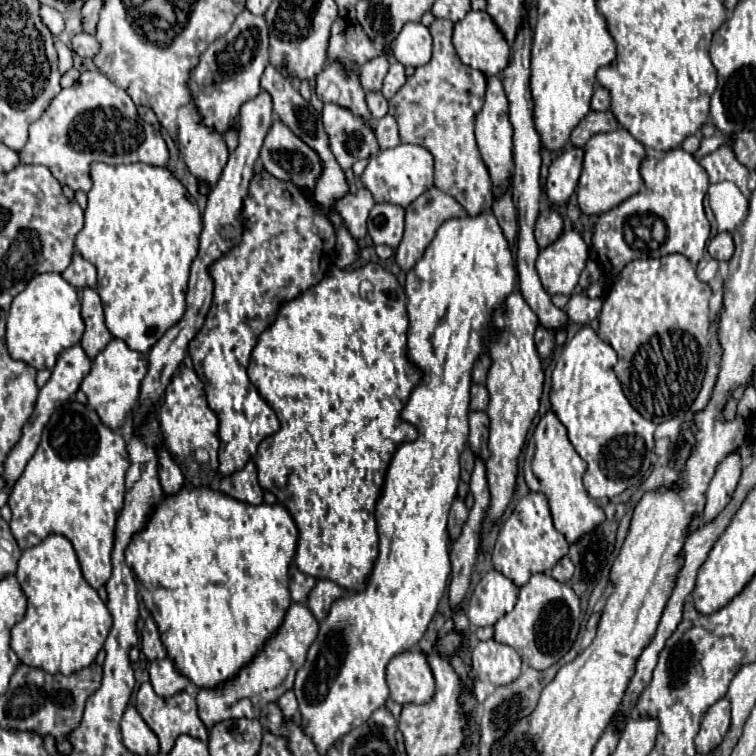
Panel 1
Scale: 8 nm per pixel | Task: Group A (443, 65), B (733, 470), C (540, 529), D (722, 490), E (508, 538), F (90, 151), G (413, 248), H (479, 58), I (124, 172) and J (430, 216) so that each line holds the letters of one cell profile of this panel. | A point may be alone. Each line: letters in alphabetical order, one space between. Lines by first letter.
A
B D
C E
F
G J
H
I

